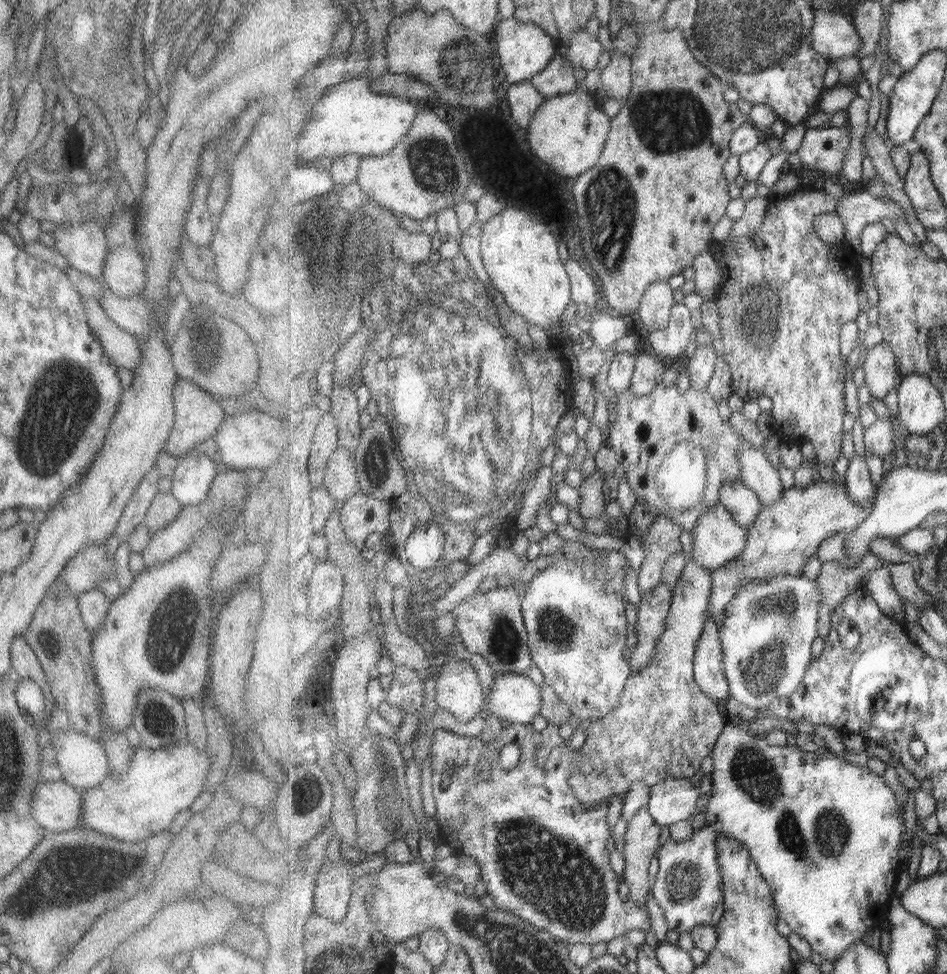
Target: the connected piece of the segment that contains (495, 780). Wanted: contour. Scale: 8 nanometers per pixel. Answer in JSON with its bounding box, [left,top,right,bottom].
[431,724,651,946]

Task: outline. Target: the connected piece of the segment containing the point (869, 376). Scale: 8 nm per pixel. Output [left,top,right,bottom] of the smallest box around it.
[861,340,900,400]

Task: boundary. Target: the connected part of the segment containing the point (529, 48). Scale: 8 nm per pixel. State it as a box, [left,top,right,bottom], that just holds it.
[492,17,562,85]

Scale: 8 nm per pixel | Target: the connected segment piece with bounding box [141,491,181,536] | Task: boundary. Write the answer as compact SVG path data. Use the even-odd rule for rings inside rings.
M158 491L151 499L144 514L142 524L151 536L167 526L180 512L180 504L170 495Z

